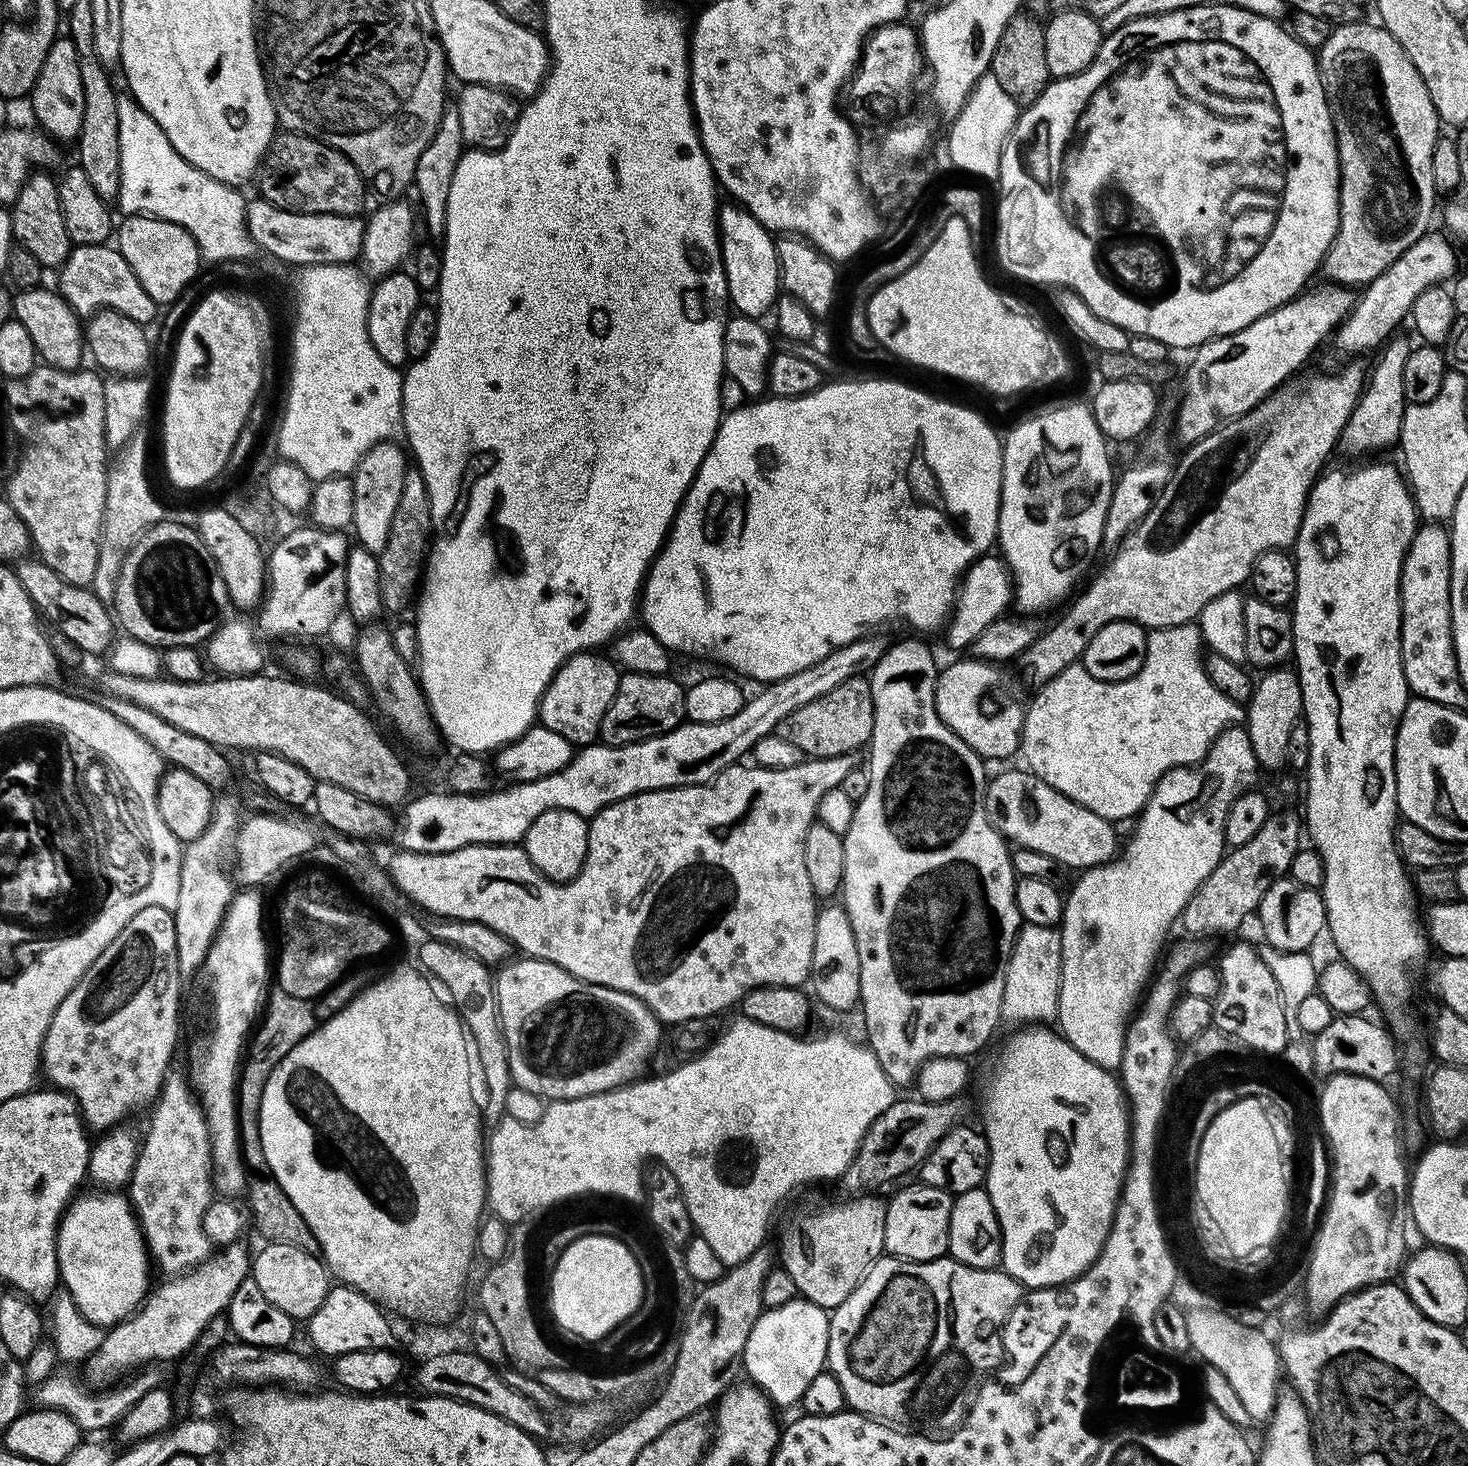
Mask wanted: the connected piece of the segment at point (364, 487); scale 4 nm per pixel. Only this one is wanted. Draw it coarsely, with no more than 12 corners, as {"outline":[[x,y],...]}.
{"outline":[[374,445],[350,476],[355,543],[377,554],[410,467],[405,449]]}

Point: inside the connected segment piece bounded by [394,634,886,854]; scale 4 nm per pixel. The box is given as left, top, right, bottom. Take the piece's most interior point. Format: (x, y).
(439, 822)

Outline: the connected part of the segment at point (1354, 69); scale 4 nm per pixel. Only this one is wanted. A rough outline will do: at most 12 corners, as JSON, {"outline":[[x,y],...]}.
{"outline":[[1379,23],[1318,49],[1340,163],[1331,283],[1433,227],[1442,121]]}

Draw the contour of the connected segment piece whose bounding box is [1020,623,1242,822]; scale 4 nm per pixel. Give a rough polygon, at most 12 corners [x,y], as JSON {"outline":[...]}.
{"outline":[[1195,623],[1027,705],[1027,771],[1121,822],[1241,723]]}

